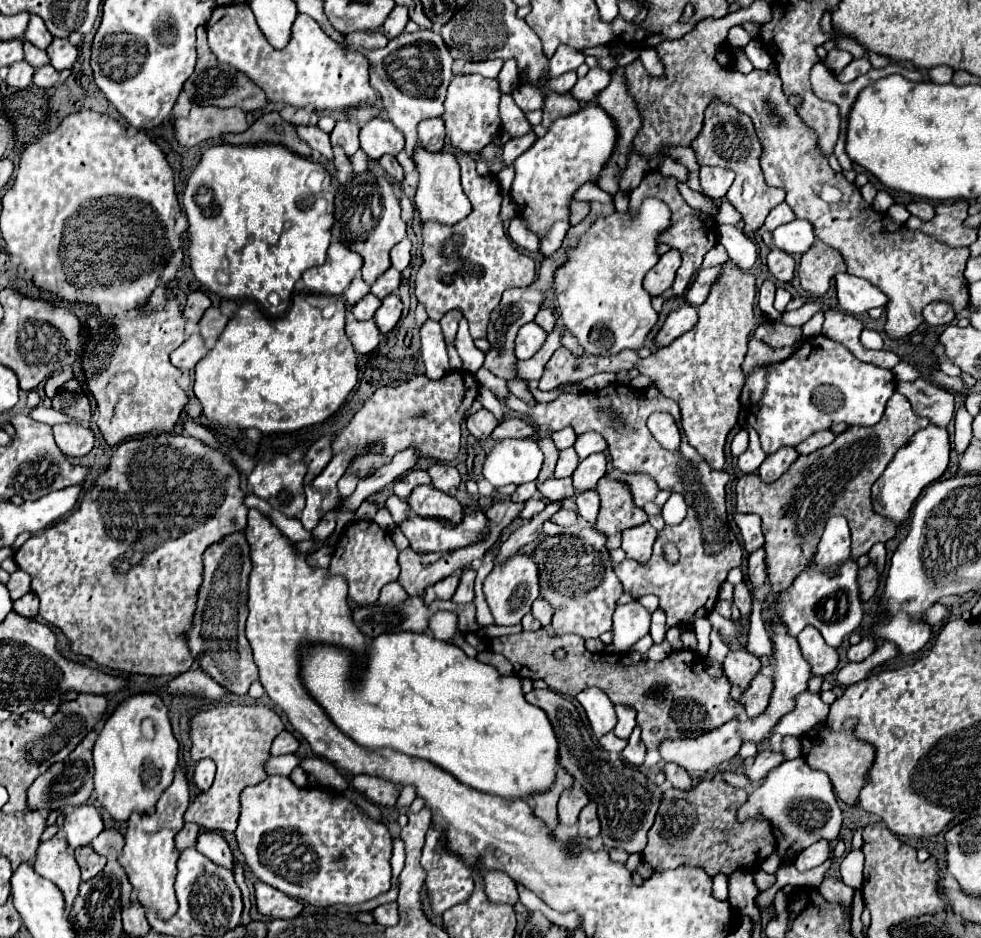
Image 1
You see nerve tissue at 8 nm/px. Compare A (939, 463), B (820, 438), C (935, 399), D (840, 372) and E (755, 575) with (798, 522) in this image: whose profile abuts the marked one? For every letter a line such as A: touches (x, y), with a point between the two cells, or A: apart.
A: touches (882, 473)
B: touches (818, 448)
C: touches (912, 407)
D: touches (880, 417)
E: touches (764, 563)

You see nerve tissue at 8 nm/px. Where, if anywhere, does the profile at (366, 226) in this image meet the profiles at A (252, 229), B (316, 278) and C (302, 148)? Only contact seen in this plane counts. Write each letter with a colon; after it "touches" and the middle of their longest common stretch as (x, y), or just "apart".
A: touches (333, 215)
B: touches (352, 250)
C: apart

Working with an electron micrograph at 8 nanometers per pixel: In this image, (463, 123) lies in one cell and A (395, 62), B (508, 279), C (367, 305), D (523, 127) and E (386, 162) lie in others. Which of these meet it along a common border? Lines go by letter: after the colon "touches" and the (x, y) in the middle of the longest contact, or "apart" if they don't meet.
A: touches (445, 96)
B: touches (467, 153)
C: apart
D: touches (498, 111)
E: apart

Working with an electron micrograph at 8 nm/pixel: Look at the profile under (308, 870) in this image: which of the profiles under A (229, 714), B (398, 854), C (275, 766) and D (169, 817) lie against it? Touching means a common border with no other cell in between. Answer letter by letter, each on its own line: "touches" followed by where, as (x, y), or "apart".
A: touches (239, 800)
B: touches (390, 857)
C: touches (278, 775)
D: apart

